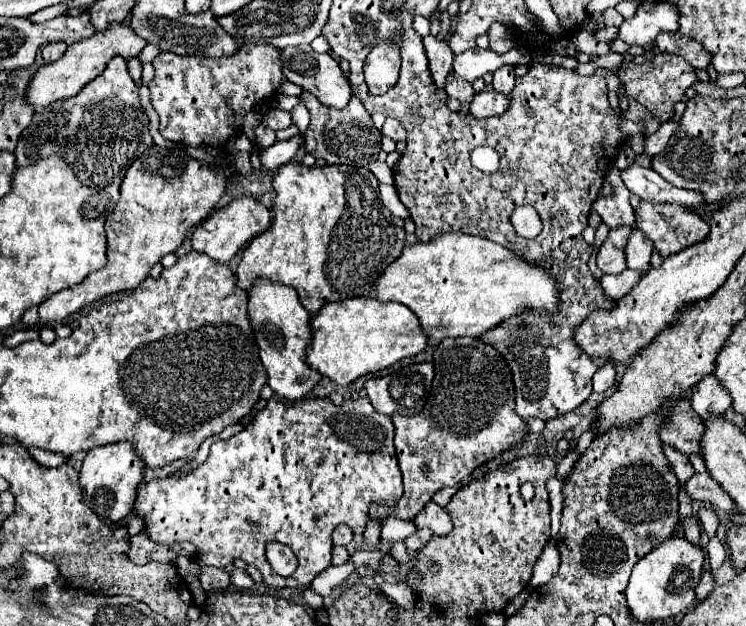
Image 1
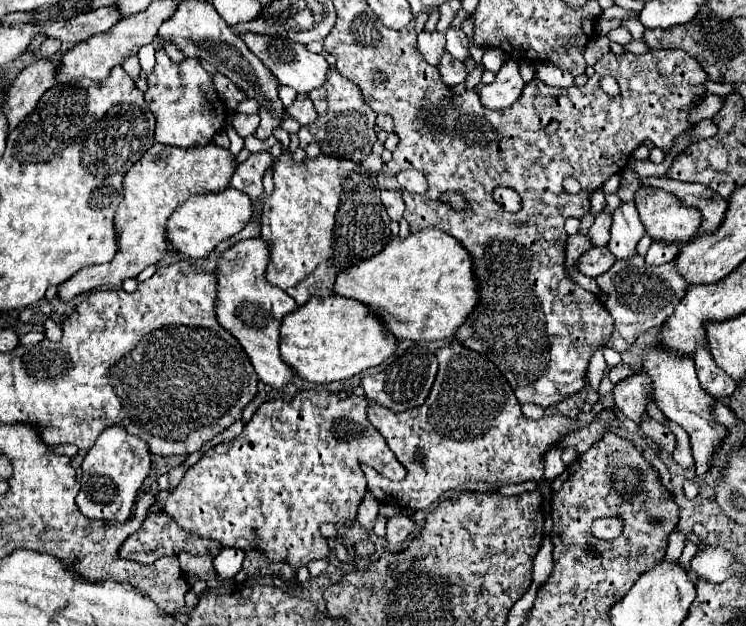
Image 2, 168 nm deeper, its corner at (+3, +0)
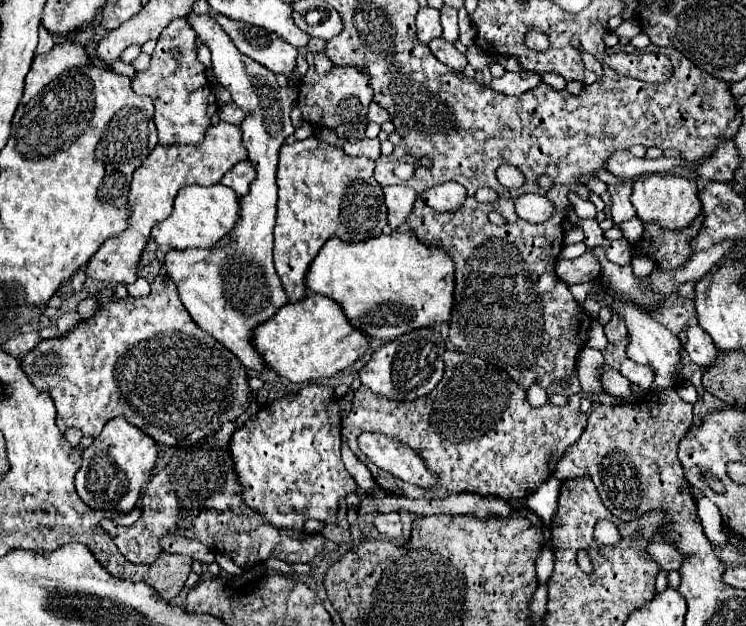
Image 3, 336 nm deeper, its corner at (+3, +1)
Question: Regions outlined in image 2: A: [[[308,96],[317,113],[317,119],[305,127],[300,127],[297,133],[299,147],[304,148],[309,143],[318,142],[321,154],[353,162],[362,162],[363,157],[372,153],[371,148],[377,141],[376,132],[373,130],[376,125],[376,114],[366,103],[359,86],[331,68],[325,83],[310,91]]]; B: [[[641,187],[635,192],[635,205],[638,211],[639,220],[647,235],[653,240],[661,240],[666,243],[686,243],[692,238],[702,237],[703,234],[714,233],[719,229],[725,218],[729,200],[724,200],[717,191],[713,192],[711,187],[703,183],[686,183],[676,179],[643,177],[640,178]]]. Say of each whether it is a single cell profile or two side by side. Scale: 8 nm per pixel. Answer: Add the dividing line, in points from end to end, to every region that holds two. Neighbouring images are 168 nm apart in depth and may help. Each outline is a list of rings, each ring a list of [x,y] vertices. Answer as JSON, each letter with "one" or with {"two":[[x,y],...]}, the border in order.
{"A":"one","B":{"two":[[641,185],[655,186],[674,194],[687,205],[694,206],[702,215],[694,237]]}}

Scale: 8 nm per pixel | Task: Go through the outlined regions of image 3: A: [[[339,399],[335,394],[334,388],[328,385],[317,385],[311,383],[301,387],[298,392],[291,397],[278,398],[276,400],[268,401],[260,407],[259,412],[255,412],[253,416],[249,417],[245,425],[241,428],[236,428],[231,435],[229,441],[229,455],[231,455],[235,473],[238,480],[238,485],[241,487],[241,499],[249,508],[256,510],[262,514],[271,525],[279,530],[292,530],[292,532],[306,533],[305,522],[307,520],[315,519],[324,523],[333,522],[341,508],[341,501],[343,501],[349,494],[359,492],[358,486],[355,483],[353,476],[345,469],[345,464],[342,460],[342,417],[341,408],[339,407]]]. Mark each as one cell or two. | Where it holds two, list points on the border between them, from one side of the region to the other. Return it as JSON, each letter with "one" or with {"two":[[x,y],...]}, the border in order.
{"A":"one"}

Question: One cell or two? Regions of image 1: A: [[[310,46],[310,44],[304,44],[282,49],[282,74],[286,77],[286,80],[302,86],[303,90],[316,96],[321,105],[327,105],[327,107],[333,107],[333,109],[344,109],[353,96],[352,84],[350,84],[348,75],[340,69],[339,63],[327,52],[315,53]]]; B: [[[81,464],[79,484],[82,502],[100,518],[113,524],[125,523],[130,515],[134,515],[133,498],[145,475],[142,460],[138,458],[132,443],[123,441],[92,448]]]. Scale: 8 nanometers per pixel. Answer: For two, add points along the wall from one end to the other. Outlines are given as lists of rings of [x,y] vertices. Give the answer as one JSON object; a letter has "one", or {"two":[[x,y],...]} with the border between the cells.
{"A":"one","B":"one"}

